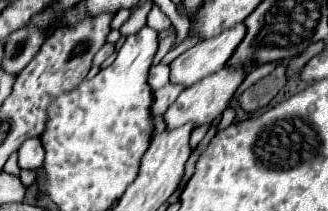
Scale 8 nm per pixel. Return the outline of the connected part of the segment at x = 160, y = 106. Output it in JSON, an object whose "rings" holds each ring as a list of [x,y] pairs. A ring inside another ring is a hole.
{"rings":[[[165,84],[163,88],[159,88],[159,90],[155,90],[155,102],[153,102],[153,106],[151,106],[151,110],[153,110],[153,116],[159,116],[159,114],[165,114],[167,112],[167,108],[175,102],[175,98],[181,94],[185,90],[185,86],[183,84]]]}

